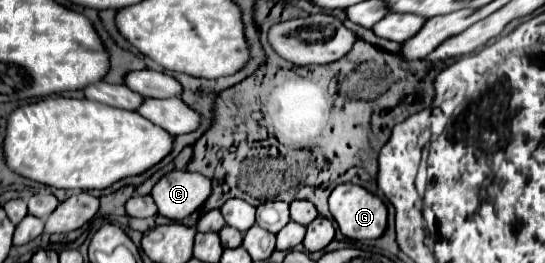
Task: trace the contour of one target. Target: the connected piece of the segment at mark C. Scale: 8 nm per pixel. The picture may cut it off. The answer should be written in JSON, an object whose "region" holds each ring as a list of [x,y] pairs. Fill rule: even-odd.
{"region":[[[173,170],[161,176],[151,196],[161,216],[169,220],[183,220],[197,210],[211,194],[211,180],[187,170]]]}

